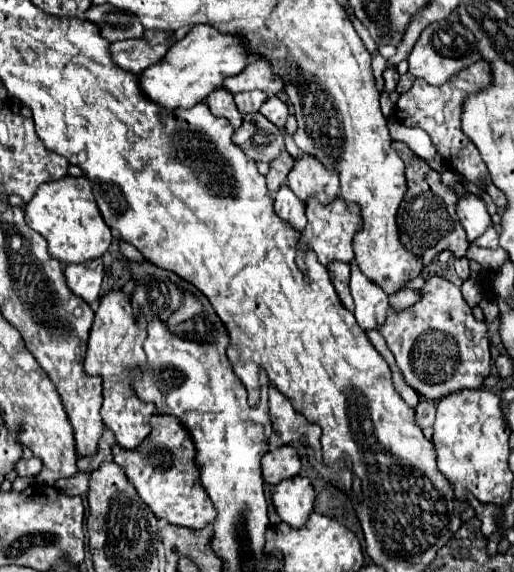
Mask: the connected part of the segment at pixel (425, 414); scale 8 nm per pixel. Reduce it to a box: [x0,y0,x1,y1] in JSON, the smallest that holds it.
[415,401,435,429]

